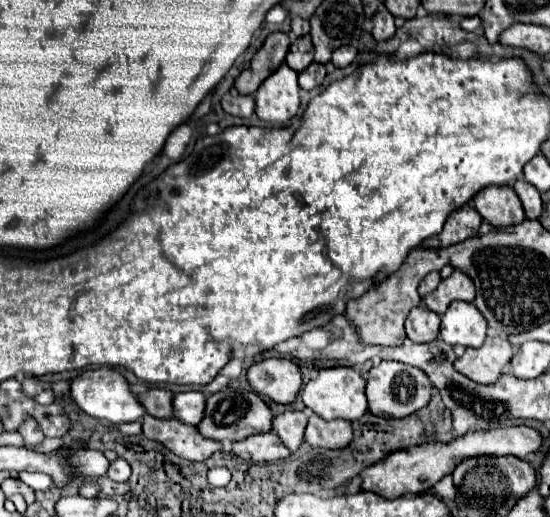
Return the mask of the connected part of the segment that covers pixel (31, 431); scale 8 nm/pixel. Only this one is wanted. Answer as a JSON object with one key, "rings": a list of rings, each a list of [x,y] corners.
{"rings":[[[27,418],[23,422],[23,426],[19,428],[19,432],[25,438],[25,446],[27,448],[33,448],[33,446],[37,446],[37,444],[43,442],[43,432],[41,432],[41,428],[37,426],[37,422],[33,418]]]}

